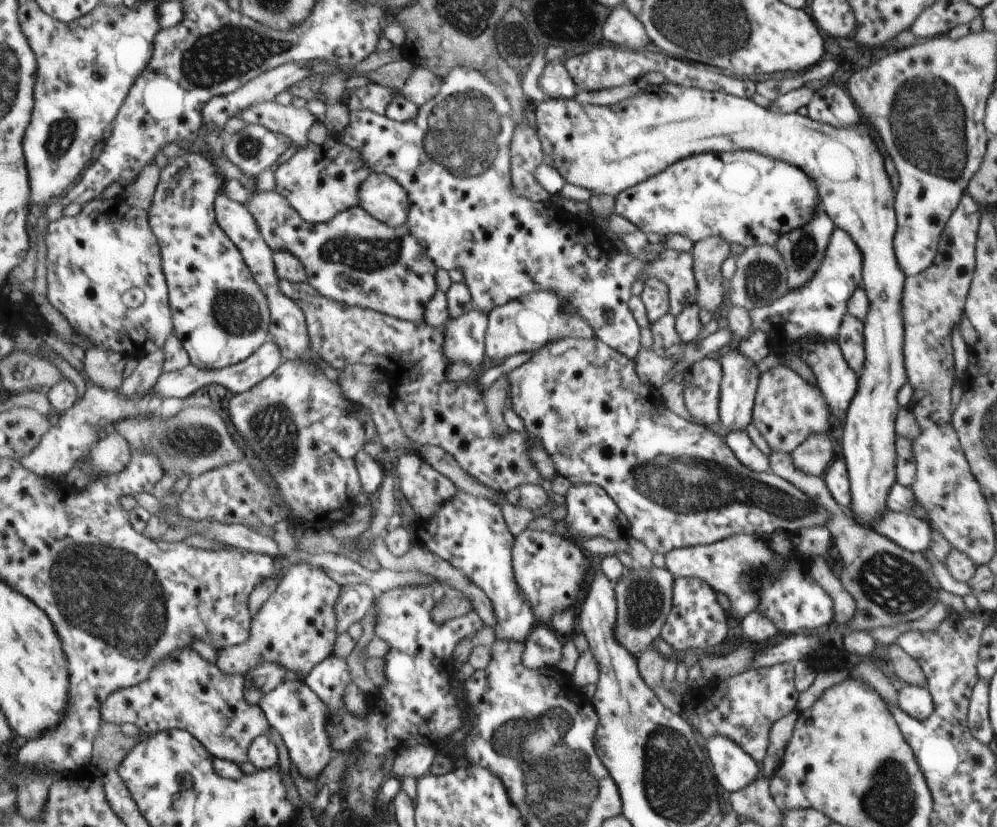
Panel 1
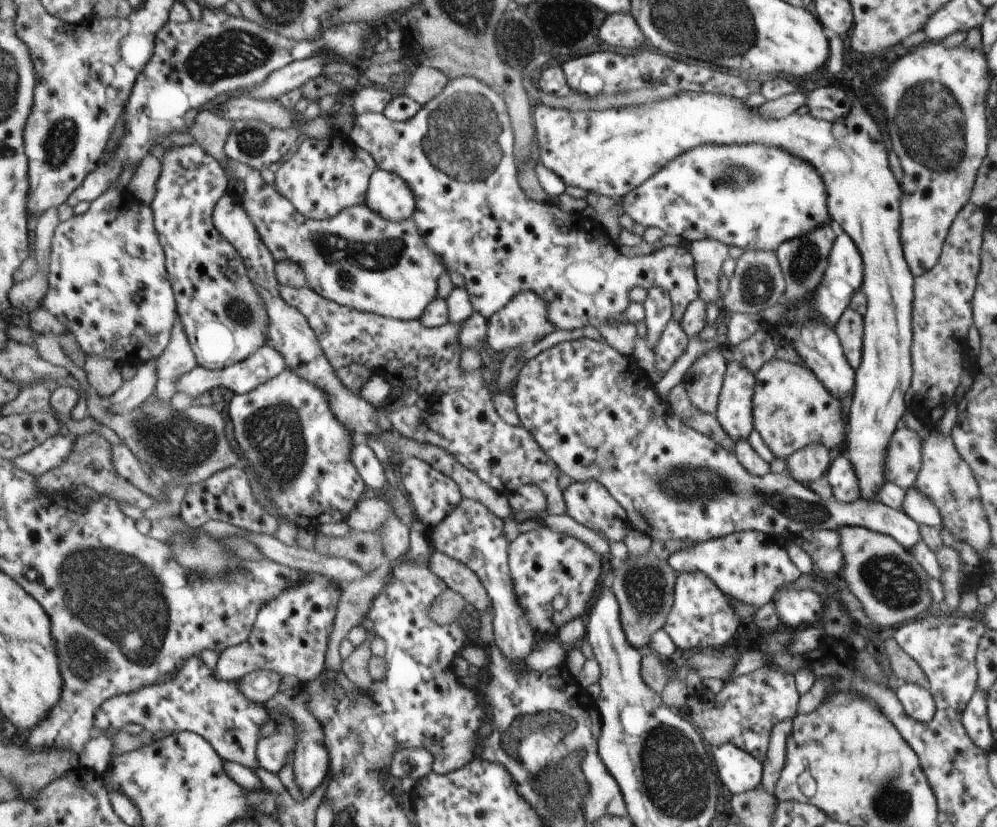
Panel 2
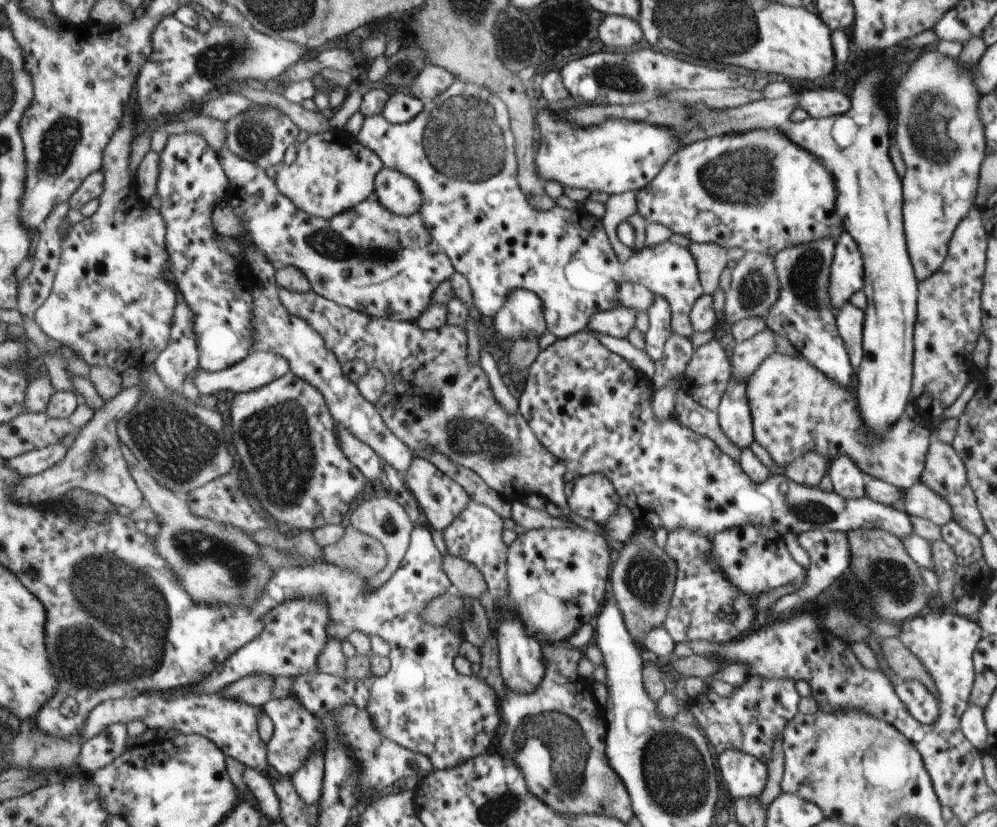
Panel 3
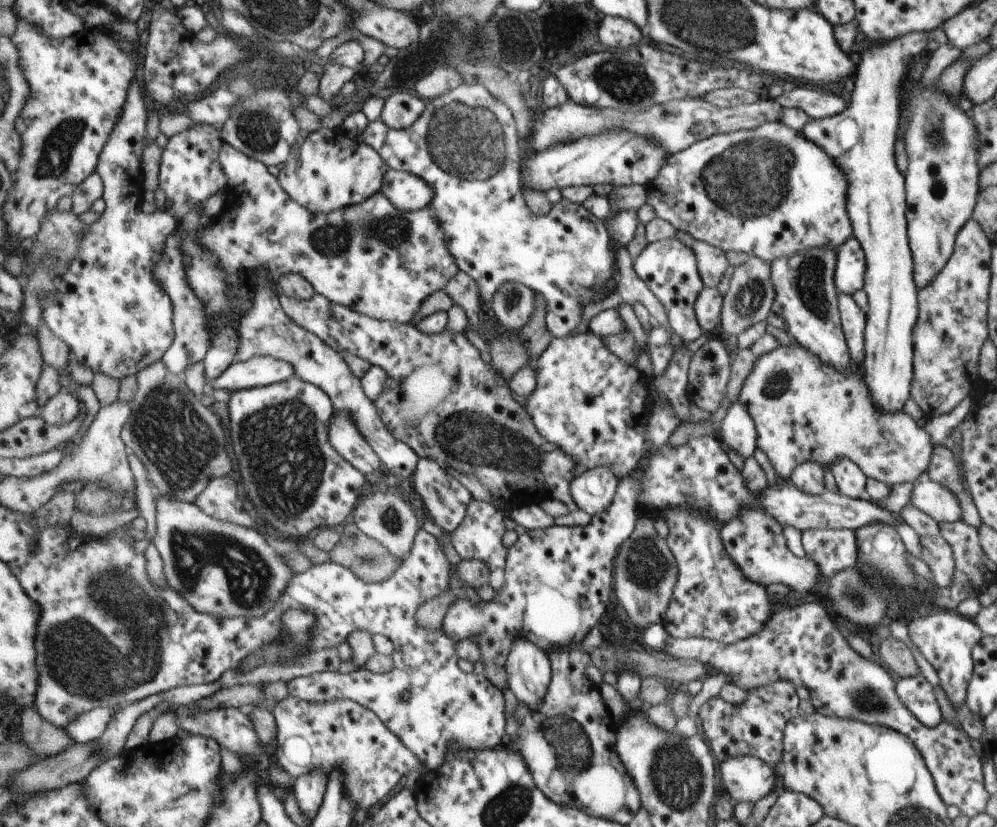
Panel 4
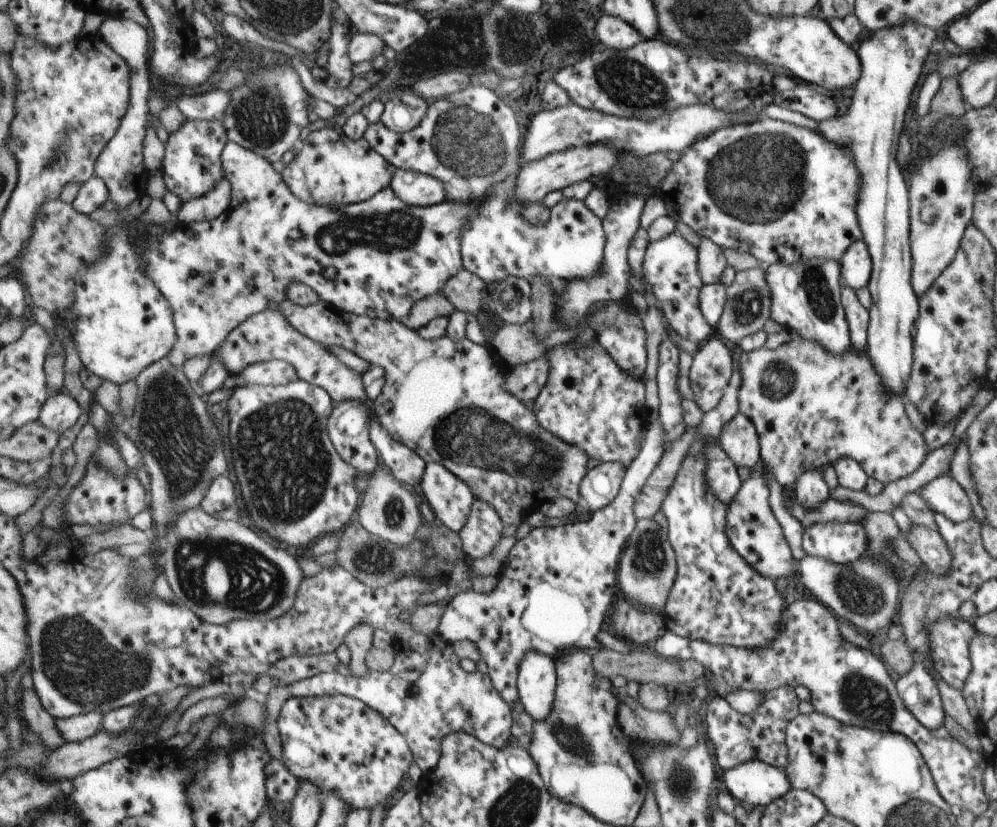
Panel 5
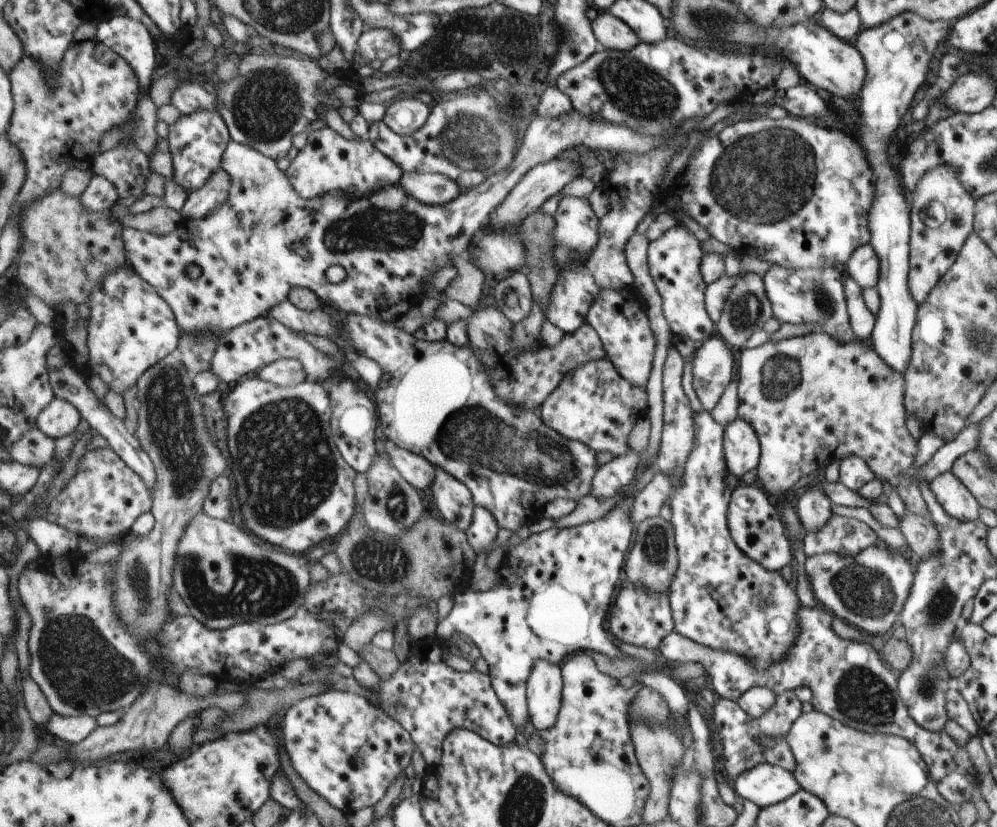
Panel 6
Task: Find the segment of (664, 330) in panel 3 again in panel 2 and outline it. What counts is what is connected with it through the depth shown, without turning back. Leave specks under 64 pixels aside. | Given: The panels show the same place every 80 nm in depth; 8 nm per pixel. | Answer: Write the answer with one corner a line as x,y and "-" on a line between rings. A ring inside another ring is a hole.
651,287
642,302
644,310
644,323
646,326
647,348
655,351
656,342
659,340
665,325
672,318
670,298
663,289

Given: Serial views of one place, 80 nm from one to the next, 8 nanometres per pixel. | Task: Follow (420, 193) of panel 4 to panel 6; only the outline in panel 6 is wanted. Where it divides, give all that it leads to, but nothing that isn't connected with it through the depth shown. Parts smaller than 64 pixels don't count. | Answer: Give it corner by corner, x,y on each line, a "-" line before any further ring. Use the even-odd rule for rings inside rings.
404,171
400,183
407,189
408,193
428,205
443,206
463,194
460,184
442,172

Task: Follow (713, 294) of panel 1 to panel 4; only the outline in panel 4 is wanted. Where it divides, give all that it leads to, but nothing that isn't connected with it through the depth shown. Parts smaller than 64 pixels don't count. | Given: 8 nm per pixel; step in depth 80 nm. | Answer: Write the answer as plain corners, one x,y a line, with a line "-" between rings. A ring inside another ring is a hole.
695,241
690,247
703,287
715,288
728,263
724,252
707,242

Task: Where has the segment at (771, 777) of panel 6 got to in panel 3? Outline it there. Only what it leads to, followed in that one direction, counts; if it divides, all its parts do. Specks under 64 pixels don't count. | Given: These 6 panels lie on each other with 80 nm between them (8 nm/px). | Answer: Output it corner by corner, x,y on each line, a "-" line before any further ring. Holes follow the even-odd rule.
733,749
716,757
720,780
734,799
761,796
768,778
768,768
762,760

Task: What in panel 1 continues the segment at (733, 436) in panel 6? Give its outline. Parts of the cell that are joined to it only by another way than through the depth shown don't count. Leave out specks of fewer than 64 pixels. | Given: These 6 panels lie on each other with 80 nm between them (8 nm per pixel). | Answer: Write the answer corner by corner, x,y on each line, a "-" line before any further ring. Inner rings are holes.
737,350
724,351
718,420
726,431
745,431
752,419
754,394
759,372
755,364

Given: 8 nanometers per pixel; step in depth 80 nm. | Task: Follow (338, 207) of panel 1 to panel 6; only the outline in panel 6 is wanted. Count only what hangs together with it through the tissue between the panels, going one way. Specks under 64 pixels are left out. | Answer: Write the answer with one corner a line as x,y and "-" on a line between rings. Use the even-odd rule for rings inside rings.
329,126
308,133
306,145
295,152
290,160
286,175
295,190
307,200
339,191
359,198
369,196
381,187
399,183
404,175
401,166
379,150
371,140
351,140

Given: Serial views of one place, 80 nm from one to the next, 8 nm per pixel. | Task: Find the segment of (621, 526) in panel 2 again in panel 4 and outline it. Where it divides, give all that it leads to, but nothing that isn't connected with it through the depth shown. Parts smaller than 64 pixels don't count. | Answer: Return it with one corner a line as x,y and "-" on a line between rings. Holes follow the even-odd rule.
595,467
570,482
570,495
579,509
596,515
611,504
618,478
609,467

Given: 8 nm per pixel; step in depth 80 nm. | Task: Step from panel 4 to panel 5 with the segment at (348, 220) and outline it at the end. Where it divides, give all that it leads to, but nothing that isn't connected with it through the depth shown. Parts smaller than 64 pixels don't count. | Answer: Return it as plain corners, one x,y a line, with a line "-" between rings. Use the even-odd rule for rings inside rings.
230,140
222,152
222,165
224,176
232,184
232,199
229,208
223,214
220,214
219,218
214,218
210,221
179,222
170,233
163,233
160,237
151,239
142,246
144,273
159,287
159,290
162,291
163,296
167,298
171,308
174,310
174,321
178,330
178,344
170,352
169,358
175,366
182,368
187,359
214,355
214,352
220,345
227,340
227,336
231,334
232,330
237,329
248,318
266,311
270,305
280,304
284,301
286,299
286,290
291,283
305,283
317,292
321,300
343,311
358,315
369,315
374,319
402,320
403,317
406,318
411,312
416,302
422,301
423,298
427,298
429,295
443,292
447,281
464,267
460,235
464,227
470,224
470,217
478,210
477,203
443,201
430,207
416,207
401,200
391,187
387,187
369,200
333,208
331,205
309,204
300,199
286,183
282,173
277,172
273,168
273,164
271,164
268,158
-
331,267
335,267
338,270
338,275
335,279
328,279
326,277
325,272

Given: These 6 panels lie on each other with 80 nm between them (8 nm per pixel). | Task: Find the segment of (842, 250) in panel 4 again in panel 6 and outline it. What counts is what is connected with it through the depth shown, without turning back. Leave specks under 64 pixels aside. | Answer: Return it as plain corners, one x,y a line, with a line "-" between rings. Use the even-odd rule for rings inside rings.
869,243
855,249
840,269
844,276
851,277
862,289
877,286
881,273
878,255

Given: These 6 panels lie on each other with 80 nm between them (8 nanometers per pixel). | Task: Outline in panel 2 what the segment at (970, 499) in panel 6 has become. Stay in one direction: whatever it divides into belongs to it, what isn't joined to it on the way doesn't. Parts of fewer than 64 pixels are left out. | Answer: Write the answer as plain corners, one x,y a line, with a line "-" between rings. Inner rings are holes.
909,488
905,491
902,511
918,524
938,528
943,524
941,511
938,510
935,503
915,488

